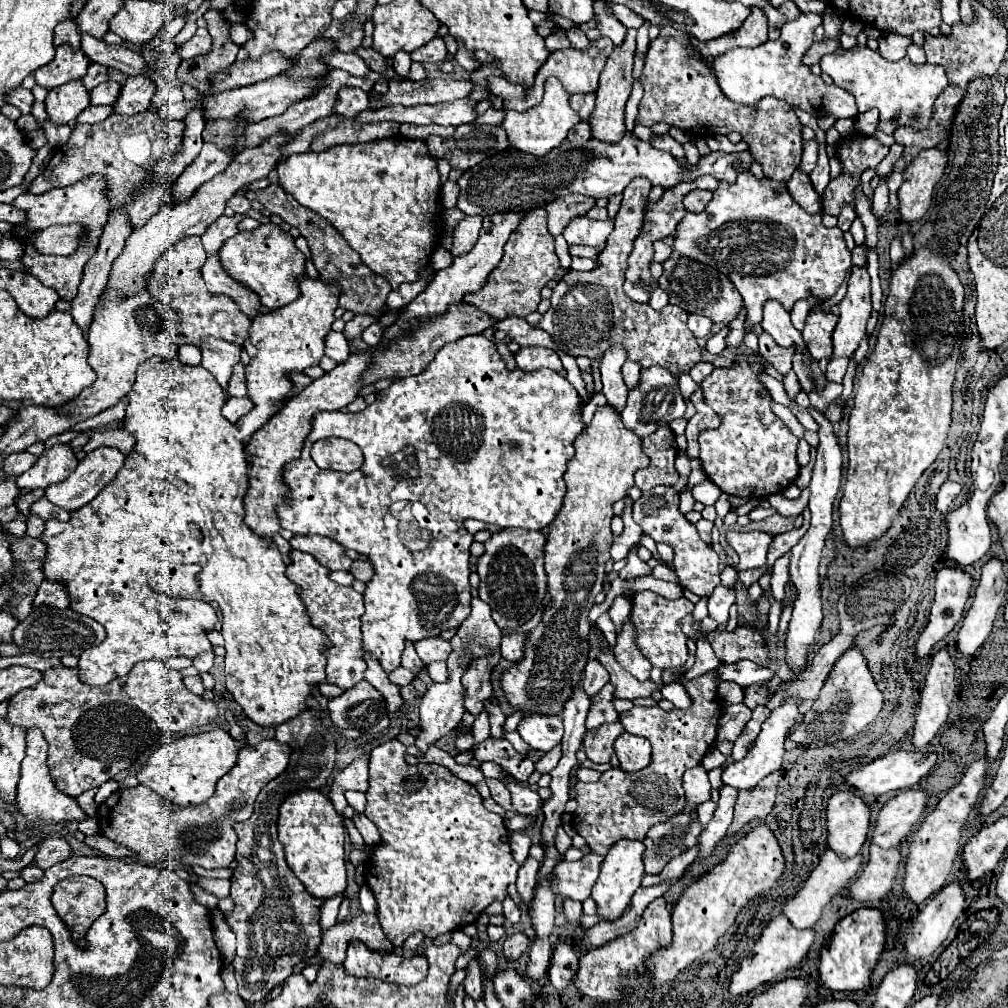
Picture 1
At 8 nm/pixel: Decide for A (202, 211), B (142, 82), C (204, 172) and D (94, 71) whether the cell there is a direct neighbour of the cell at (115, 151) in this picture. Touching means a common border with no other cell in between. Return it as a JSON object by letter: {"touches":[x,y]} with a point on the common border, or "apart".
{"A":{"touches":[152,216]},"B":{"touches":[130,114]},"C":{"touches":[171,193]},"D":"apart"}

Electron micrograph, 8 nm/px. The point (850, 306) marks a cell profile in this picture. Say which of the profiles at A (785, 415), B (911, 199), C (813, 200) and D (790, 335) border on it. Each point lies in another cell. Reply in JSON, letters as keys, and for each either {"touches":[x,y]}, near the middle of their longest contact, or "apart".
{"A":"apart","B":"apart","C":"apart","D":"apart"}

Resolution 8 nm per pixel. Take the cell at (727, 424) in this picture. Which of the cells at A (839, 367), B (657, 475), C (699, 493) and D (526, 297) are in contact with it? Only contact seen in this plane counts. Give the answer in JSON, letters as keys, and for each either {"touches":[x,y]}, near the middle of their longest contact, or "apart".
{"A":"apart","B":"apart","C":{"touches":[715,484]},"D":"apart"}

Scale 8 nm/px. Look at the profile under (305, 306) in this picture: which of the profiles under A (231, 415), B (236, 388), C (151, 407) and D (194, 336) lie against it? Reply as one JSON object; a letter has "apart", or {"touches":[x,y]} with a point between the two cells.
{"A":{"touches":[248,411]},"B":{"touches":[246,381]},"C":{"touches":[237,437]},"D":{"touches":[247,332]}}

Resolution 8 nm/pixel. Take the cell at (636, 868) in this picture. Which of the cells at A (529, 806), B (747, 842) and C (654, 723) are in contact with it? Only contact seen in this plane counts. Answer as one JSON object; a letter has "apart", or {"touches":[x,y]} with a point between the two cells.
{"A":"apart","B":"apart","C":{"touches":[621,838]}}

